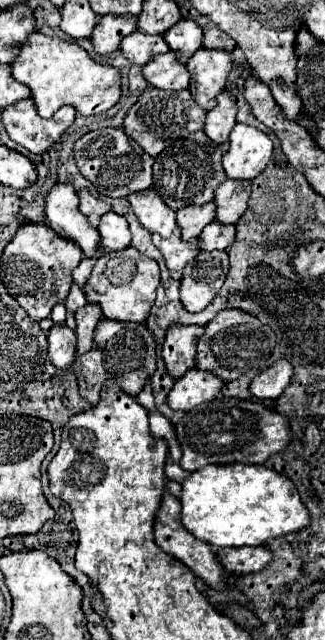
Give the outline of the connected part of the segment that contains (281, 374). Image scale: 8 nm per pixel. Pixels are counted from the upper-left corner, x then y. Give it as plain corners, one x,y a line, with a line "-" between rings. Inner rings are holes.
277,360
271,368
263,370
251,380
251,394
257,398
279,398
279,394
289,386
293,368
287,360

